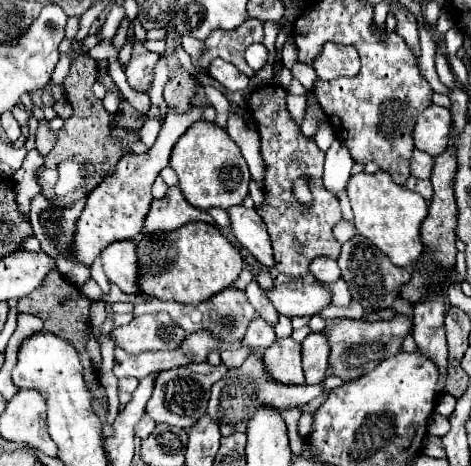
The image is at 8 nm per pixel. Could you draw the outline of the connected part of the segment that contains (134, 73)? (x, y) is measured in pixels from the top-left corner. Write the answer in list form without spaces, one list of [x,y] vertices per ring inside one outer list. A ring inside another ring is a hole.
[[[134,42],[132,58],[126,66],[126,78],[130,86],[140,92],[148,92],[148,88],[152,86],[154,66],[158,64],[158,60],[160,60],[160,54],[146,50],[144,42]]]

